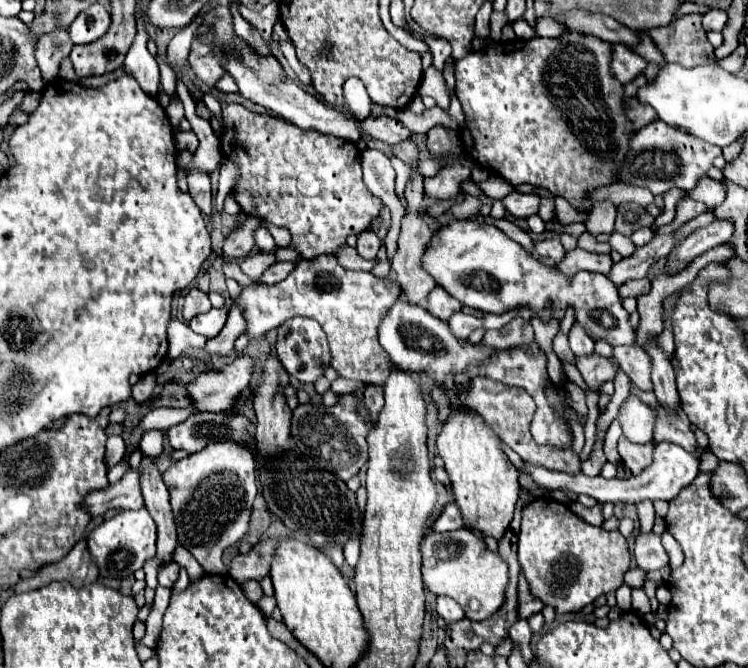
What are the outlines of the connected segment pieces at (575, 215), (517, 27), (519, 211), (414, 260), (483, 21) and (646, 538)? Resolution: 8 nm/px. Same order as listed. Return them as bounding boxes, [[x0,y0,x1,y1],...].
[[555,196,588,225],[512,19,538,41],[502,191,540,217],[390,175,436,305],[474,3,492,39],[634,533,668,571]]

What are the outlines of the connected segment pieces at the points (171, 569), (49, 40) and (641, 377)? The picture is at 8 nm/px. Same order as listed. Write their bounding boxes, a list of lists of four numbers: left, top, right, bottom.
[[158,561,180,587],[36,27,74,83],[614,345,652,391]]

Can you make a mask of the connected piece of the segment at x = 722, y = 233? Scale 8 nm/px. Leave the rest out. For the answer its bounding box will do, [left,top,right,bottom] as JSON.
[668,221,732,275]

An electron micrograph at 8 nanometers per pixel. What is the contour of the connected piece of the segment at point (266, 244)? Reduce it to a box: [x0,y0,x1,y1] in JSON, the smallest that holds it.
[254,223,276,251]

